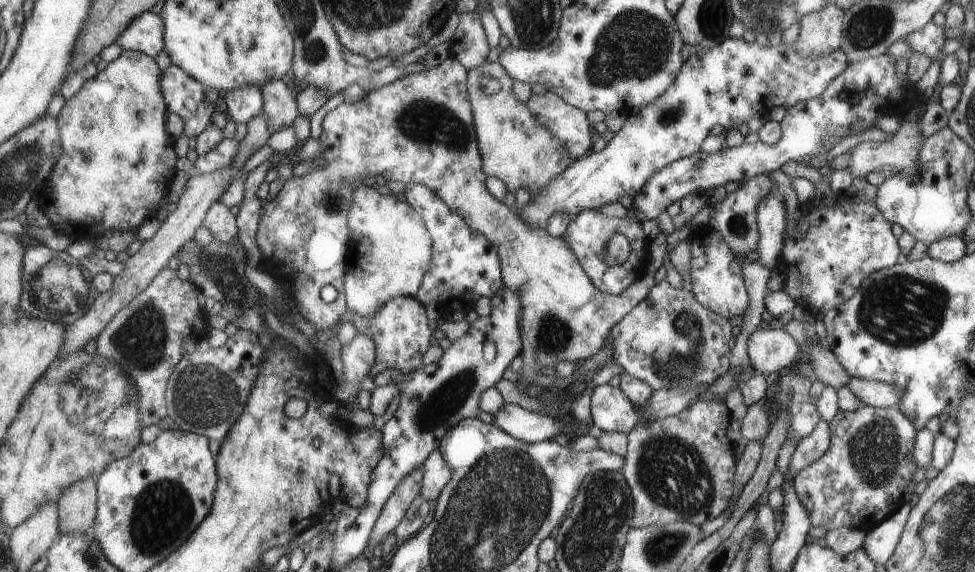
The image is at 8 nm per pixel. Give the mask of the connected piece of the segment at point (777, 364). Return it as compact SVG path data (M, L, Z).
M779 325L751 333L746 341L750 366L755 373L774 377L781 368L795 364L798 347Z

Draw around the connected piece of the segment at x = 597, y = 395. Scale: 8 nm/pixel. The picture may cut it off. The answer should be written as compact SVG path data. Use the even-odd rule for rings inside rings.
M603 383L592 388L590 394L592 424L600 431L627 434L642 418L640 412L619 388Z

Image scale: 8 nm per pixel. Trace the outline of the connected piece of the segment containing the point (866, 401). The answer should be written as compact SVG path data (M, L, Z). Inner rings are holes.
M849 377L846 387L860 400L861 404L872 407L897 407L901 394L890 384Z

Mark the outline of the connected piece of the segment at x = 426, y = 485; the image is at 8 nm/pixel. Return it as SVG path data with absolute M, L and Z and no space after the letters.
M437 448L429 454L422 466L422 485L420 495L423 500L431 502L445 488L450 480L450 467L446 465L441 451Z

